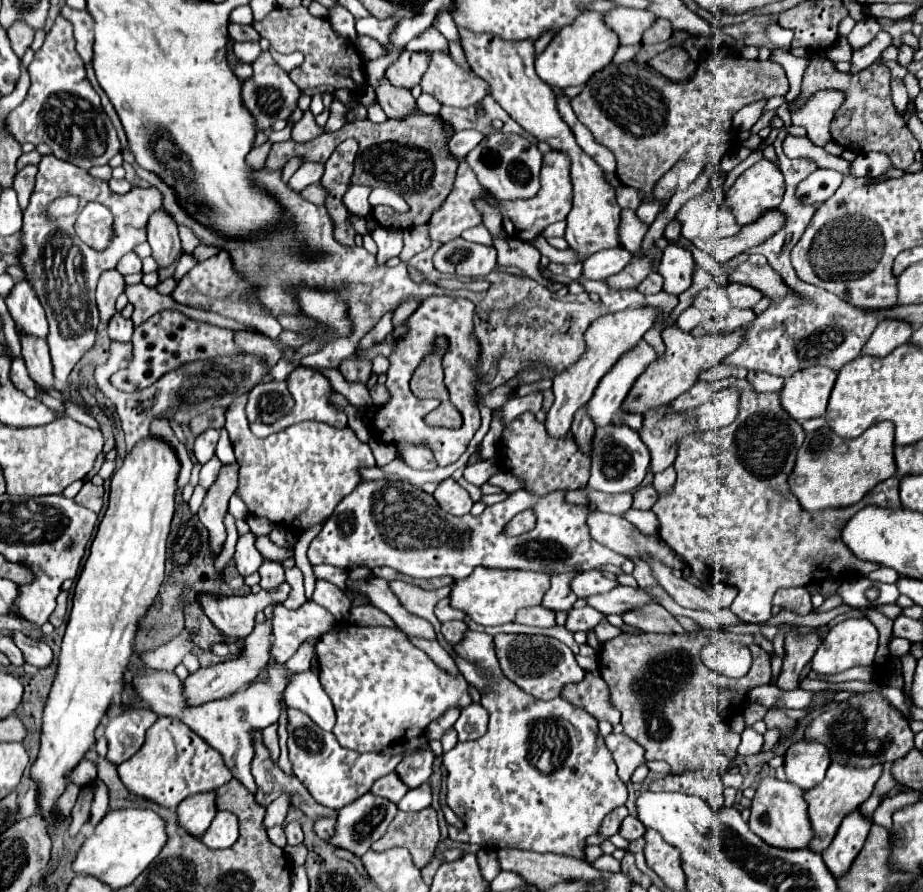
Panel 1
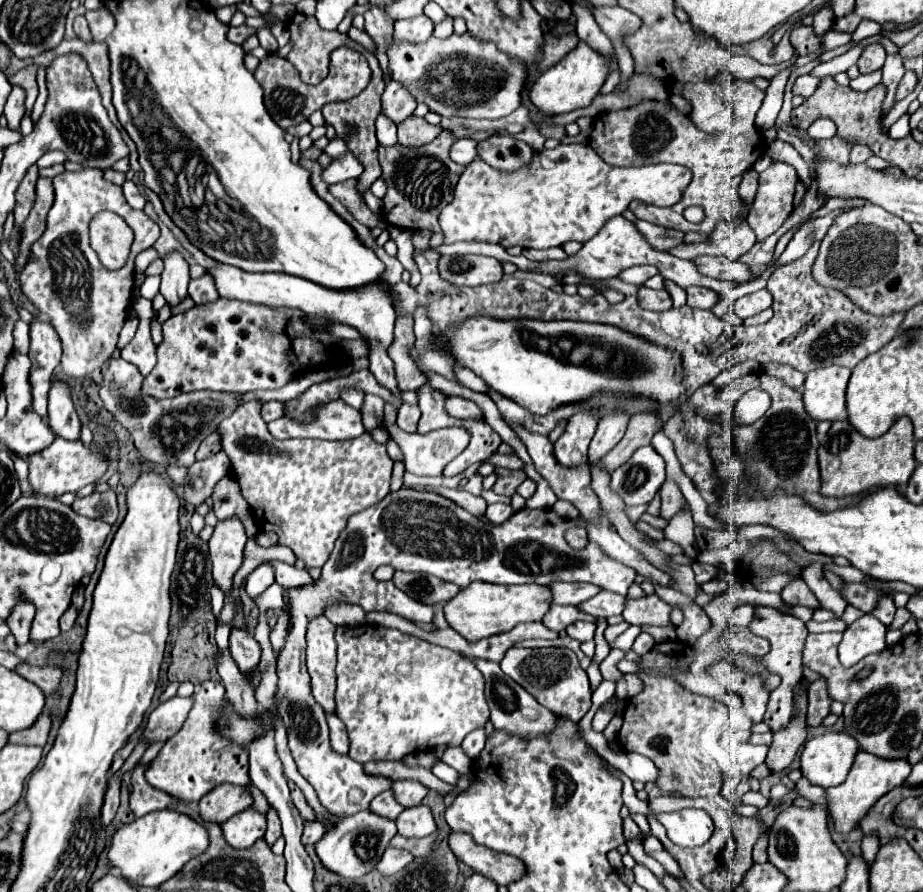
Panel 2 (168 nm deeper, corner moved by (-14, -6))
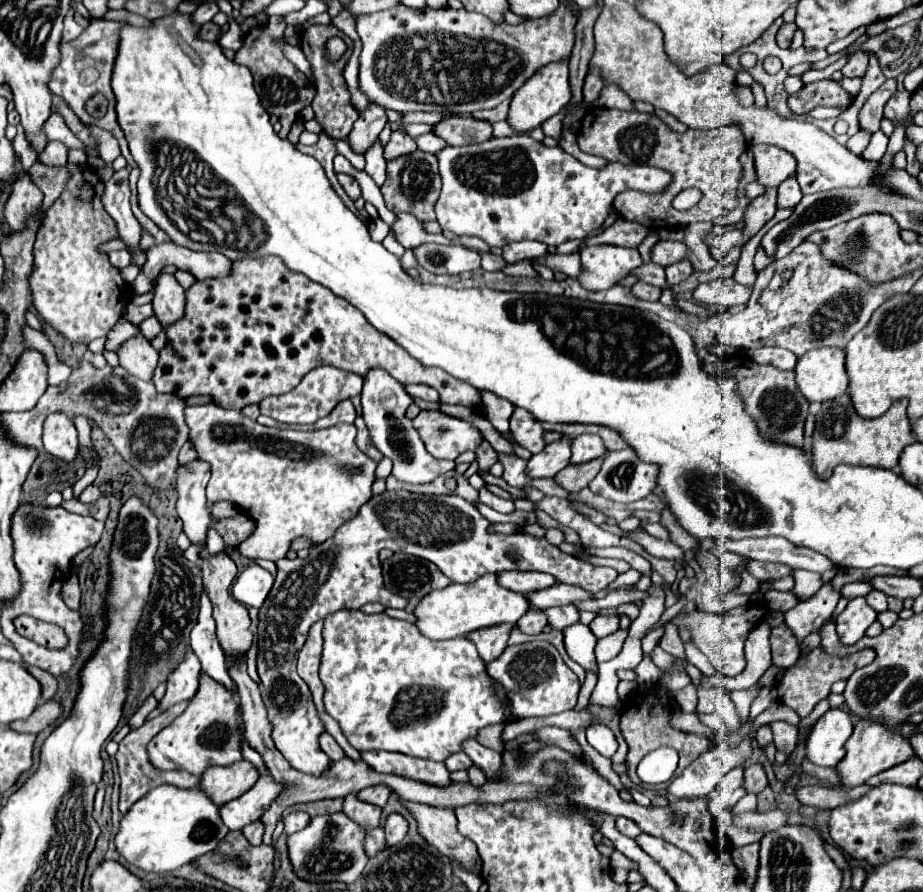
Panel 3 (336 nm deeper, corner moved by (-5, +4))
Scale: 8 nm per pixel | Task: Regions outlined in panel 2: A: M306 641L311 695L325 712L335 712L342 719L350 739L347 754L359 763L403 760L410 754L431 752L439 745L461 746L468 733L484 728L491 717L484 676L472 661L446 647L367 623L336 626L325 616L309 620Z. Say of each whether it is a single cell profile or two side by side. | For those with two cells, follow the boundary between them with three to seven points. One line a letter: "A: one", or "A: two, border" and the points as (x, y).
A: two, border (337, 626), (333, 637), (336, 646), (335, 711)

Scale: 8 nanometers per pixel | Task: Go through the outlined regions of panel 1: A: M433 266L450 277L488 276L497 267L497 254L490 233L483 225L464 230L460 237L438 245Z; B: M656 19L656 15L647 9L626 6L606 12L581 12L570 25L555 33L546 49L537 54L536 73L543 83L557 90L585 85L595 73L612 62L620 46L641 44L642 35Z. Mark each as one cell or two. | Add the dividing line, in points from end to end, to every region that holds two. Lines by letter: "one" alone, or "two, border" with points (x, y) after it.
A: two, border (460, 238), (480, 244), (493, 244)
B: two, border (603, 12), (602, 20), (616, 34), (620, 45)

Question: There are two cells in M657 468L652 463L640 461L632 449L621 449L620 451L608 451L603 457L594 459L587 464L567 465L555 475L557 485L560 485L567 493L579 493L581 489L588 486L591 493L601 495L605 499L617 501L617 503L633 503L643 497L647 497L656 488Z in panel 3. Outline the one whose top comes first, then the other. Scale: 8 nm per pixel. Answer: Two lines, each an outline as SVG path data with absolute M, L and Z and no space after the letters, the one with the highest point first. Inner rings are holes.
M621 449L620 451L608 451L602 458L597 476L589 482L588 488L591 493L601 495L605 499L617 501L617 503L633 503L643 497L647 497L656 488L657 468L652 463L640 461L632 449Z
M602 458L594 459L587 464L567 465L555 475L557 485L560 485L567 493L579 493L581 489L585 489L599 472Z

